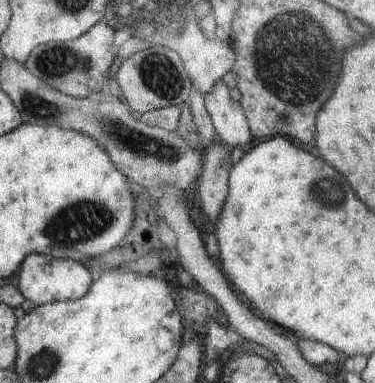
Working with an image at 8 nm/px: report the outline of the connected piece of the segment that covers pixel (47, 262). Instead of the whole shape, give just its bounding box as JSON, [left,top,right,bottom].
[16,254,92,307]

